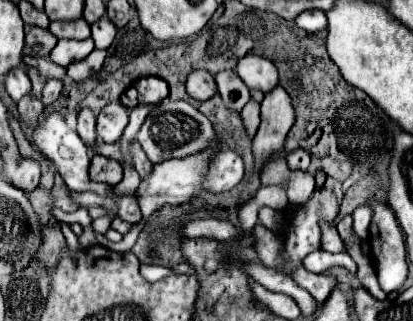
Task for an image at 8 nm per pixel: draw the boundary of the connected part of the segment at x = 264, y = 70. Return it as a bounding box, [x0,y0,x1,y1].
[236,55,278,93]

